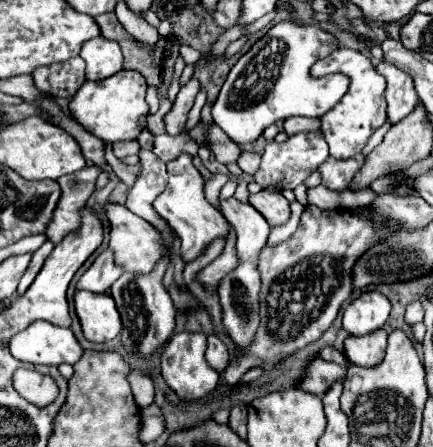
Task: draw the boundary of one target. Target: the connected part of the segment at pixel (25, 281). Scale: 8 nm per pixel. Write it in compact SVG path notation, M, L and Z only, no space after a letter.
M44 242L36 252L34 252L34 256L32 256L32 264L28 266L28 270L24 272L24 276L22 276L22 280L20 280L20 288L18 288L18 294L24 294L28 288L30 288L30 284L34 282L34 278L38 276L38 272L42 270L42 266L44 266L44 262L46 262L46 258L50 256L50 252L54 250L54 242Z

